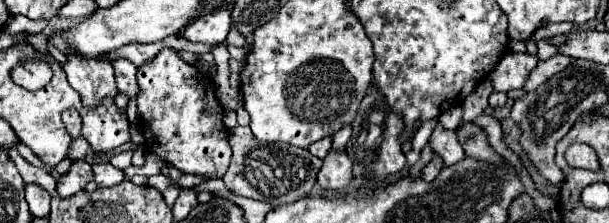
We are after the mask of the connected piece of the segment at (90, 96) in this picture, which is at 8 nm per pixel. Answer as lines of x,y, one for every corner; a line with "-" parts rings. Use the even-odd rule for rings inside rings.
68,56
64,72
74,90
80,92
86,108
96,108
104,98
116,98
118,88
114,80
114,68
106,60

